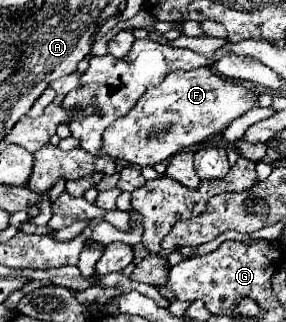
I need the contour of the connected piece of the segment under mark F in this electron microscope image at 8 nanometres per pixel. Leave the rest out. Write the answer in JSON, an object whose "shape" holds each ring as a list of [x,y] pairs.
{"shape":[[[214,67],[172,71],[162,83],[148,87],[142,99],[138,99],[136,107],[128,115],[116,119],[116,123],[104,131],[102,153],[138,167],[156,165],[190,145],[222,133],[236,117],[256,107],[256,97],[258,95],[240,81],[222,79],[216,75]]]}

